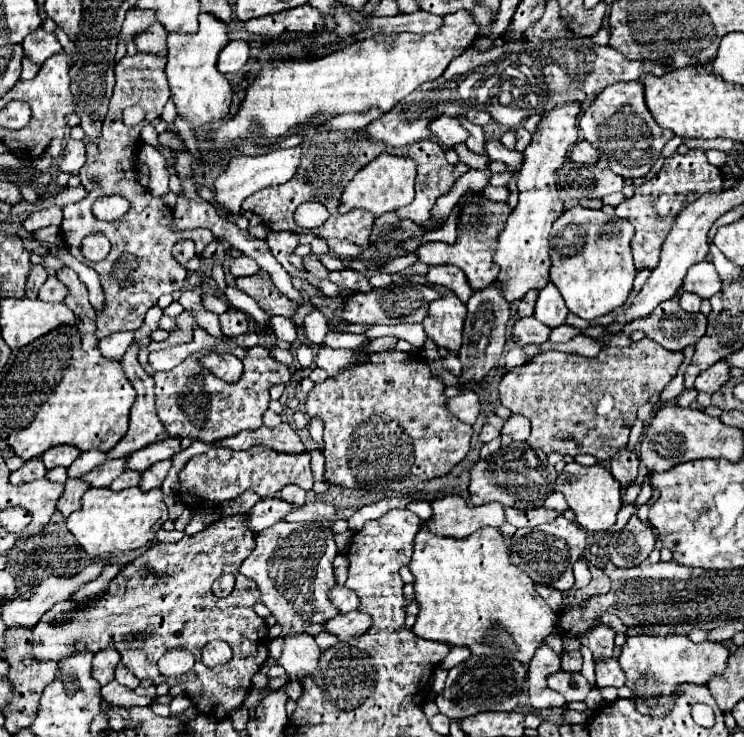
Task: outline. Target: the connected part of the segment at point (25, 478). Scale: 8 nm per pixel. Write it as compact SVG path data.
M41 457L29 459L29 461L25 461L17 471L11 473L11 483L13 483L13 485L29 483L29 481L35 481L35 479L45 477L45 473L47 473L47 469L45 469Z

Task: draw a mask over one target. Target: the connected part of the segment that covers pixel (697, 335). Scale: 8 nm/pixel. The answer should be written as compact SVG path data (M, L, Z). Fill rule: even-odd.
M679 289L673 299L661 303L651 317L629 323L623 329L623 335L631 335L633 331L641 329L647 333L649 339L657 341L669 351L683 351L685 347L695 345L705 335L707 317L703 313L681 311L677 301L681 291L683 289Z

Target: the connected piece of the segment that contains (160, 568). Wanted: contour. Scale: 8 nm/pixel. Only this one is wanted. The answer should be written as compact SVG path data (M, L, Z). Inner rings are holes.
M247 515L223 517L201 533L183 537L177 543L155 543L149 551L123 567L111 581L111 589L93 607L75 611L73 601L57 603L31 631L33 659L57 661L77 649L97 653L113 647L121 653L125 667L131 669L137 679L153 679L155 685L181 685L203 715L217 721L229 717L243 705L243 699L251 691L251 677L269 657L267 625L253 609L259 601L259 589L255 581L239 573L241 563L255 547L255 535L245 527L245 517ZM223 573L237 577L235 589L227 599L219 599L211 593L213 581ZM213 639L229 643L233 657L229 663L211 669L203 665L201 649ZM173 647L185 647L195 655L195 673L181 679L167 679L159 673L159 657Z

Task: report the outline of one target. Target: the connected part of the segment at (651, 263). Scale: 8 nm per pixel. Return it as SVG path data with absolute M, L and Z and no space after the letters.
M689 151L687 155L675 153L673 157L665 159L661 171L639 185L635 189L635 195L621 205L615 207L615 215L621 219L627 219L635 227L635 235L631 239L633 249L633 261L637 271L641 269L653 269L659 263L659 249L665 241L665 235L669 233L677 213L699 199L705 193L719 193L723 189L723 175L719 167L713 167L703 151Z

